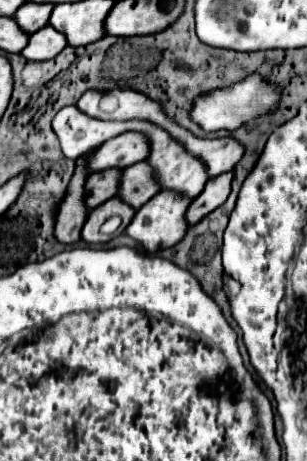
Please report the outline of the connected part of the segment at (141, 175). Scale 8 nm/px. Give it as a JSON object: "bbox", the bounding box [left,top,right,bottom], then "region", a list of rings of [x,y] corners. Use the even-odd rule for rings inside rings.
{"bbox":[118,161,158,209],"region":[[[146,161],[126,167],[118,181],[118,197],[128,203],[132,209],[140,209],[158,193],[158,183],[150,179],[150,167]]]}

